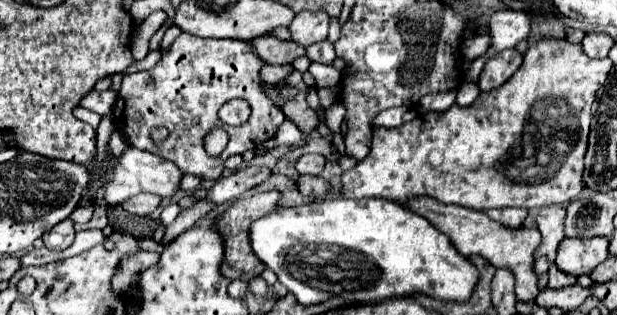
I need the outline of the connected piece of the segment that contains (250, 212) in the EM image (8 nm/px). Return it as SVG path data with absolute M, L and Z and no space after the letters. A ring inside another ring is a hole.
M261 192L249 198L241 198L235 204L231 204L215 222L213 226L217 228L217 232L223 236L223 244L225 244L225 258L221 264L221 274L229 280L241 280L243 278L255 278L265 270L265 264L257 262L257 256L253 254L251 246L249 246L249 226L253 220L269 214L275 210L275 204L279 200L279 192Z

